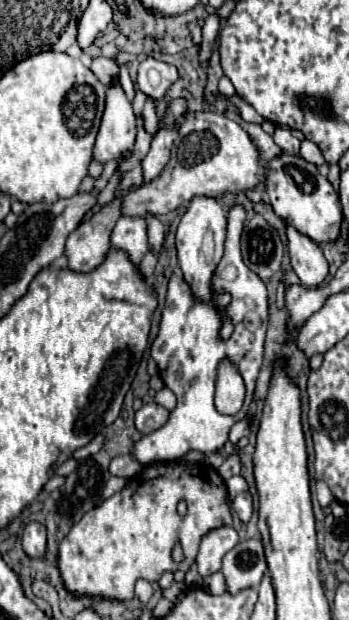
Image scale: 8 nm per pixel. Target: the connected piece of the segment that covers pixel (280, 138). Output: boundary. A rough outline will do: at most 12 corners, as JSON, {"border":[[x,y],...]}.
{"border":[[275,128],[273,140],[283,152],[297,154],[299,140],[285,128]]}

